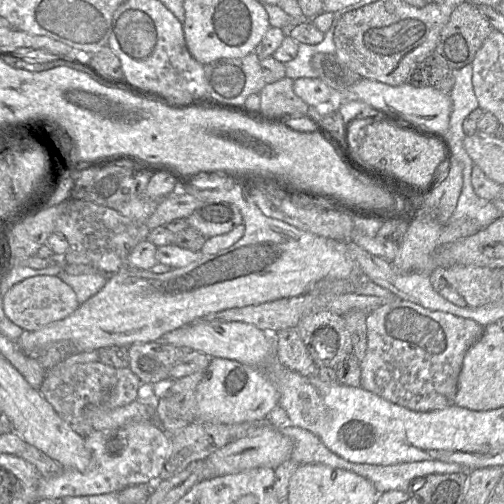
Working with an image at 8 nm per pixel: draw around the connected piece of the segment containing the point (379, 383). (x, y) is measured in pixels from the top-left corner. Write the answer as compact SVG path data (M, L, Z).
M397 298L368 313L366 330L367 350L364 359L359 362L361 387L410 410L429 412L455 405L465 353L482 336L484 327L472 319Z

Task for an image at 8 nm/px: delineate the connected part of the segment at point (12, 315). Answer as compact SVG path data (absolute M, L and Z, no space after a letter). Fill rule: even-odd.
M33 276L12 286L3 299L4 313L24 331L35 331L71 315L78 307L74 290L58 276Z

